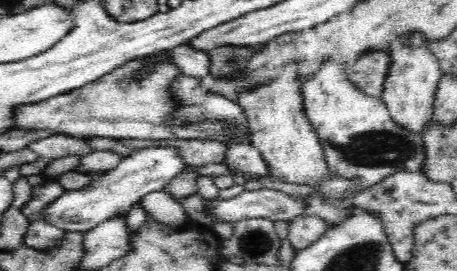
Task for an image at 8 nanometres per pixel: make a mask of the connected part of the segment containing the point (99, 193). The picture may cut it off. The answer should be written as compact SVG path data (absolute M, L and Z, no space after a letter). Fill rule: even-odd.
M170 145L132 149L116 169L96 178L84 189L65 190L56 201L42 211L44 219L51 225L68 232L87 233L104 221L109 221L116 215L128 215L132 205L140 199L150 199L153 191L163 190L171 179L183 173L188 165L182 161L177 149Z

